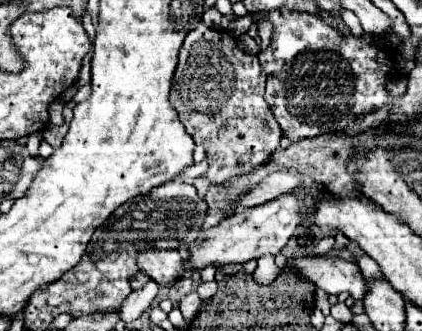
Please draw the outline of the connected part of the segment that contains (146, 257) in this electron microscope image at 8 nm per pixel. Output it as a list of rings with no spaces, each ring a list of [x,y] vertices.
[[[143,248],[137,252],[137,266],[161,286],[175,286],[183,274],[183,258],[177,250]]]

